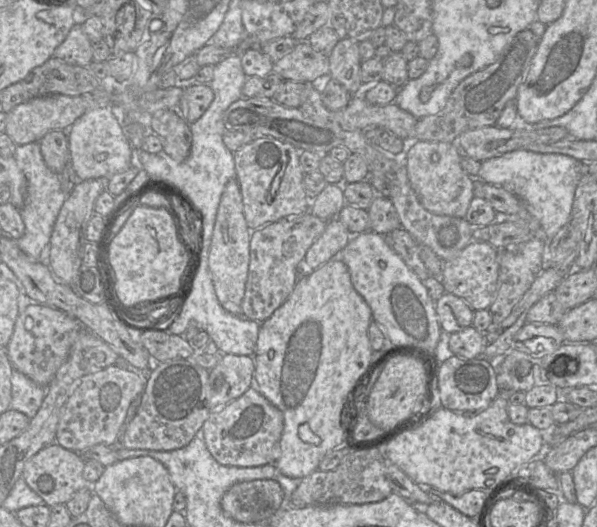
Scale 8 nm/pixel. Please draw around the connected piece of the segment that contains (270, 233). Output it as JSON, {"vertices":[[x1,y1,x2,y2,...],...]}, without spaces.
{"vertices":[[308,211,251,231,248,275,241,303,243,317,261,323,283,304,297,282,299,263,314,241,323,233,327,222]]}

